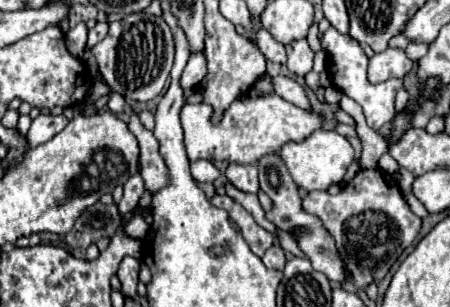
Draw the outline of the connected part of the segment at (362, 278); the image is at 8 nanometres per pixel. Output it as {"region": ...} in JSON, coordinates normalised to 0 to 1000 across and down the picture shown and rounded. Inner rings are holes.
{"region":[[[844,547],[800,554],[747,638],[729,625],[689,625],[671,671],[680,691],[711,704],[724,749],[742,769],[791,938],[844,919],[938,743],[938,717],[911,684],[876,573]]]}

